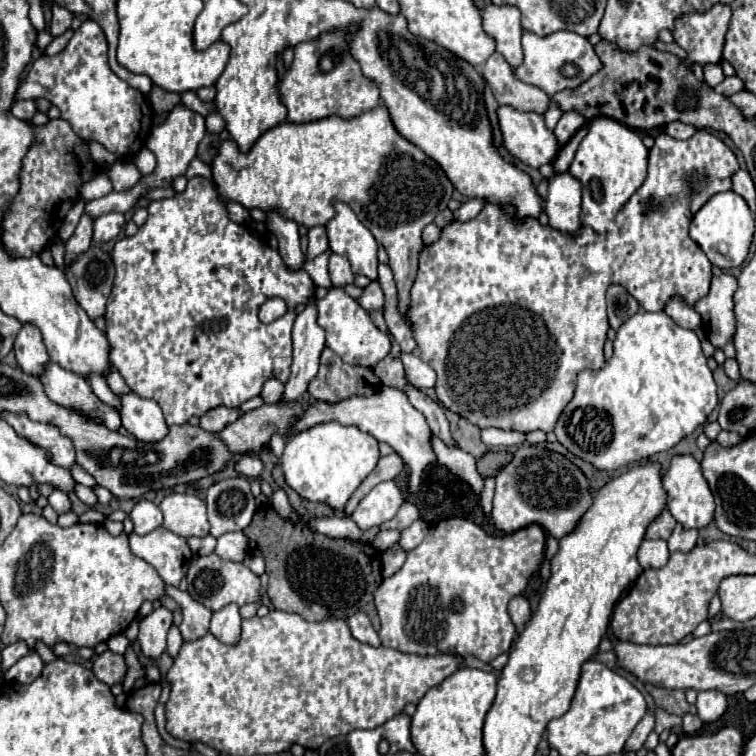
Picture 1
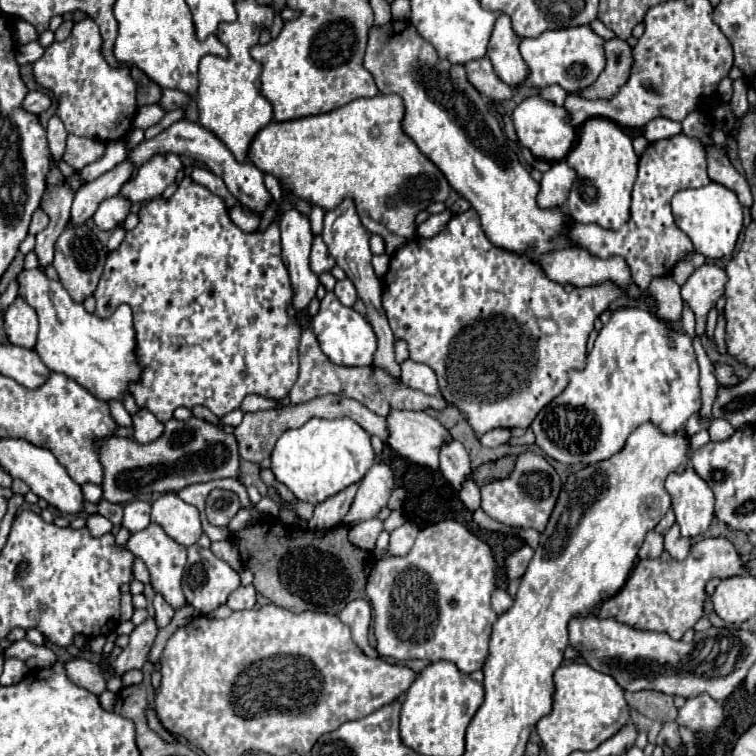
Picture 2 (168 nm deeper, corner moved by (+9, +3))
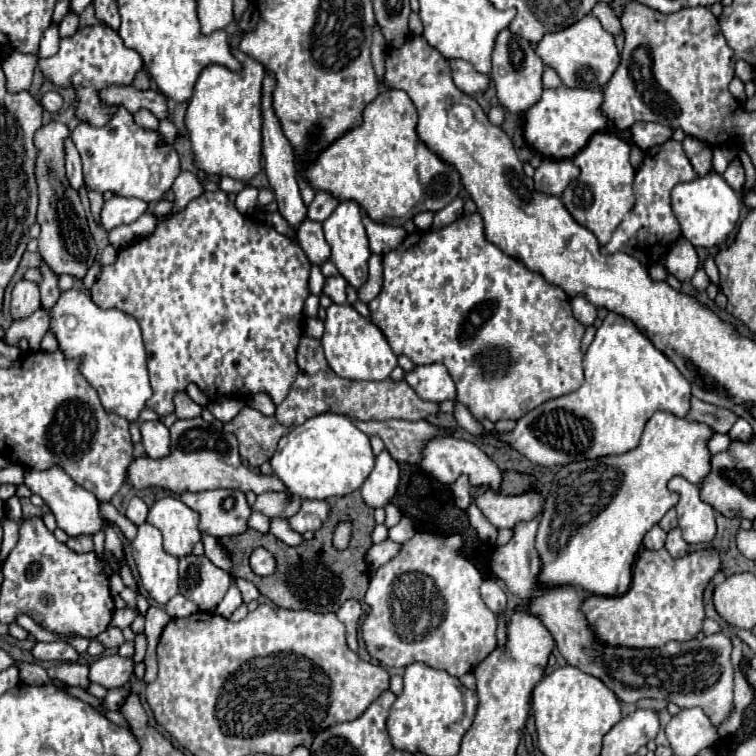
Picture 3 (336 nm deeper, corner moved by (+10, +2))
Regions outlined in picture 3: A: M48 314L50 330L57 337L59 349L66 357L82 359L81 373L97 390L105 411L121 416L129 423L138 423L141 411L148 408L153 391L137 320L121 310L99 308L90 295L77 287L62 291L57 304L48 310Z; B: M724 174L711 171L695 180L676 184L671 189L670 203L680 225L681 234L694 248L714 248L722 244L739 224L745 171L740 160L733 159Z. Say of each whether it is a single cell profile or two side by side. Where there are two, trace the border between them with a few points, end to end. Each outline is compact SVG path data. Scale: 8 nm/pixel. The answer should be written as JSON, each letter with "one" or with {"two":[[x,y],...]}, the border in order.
{"A":"one","B":{"two":[[722,174],[722,177],[736,191],[741,192]]}}

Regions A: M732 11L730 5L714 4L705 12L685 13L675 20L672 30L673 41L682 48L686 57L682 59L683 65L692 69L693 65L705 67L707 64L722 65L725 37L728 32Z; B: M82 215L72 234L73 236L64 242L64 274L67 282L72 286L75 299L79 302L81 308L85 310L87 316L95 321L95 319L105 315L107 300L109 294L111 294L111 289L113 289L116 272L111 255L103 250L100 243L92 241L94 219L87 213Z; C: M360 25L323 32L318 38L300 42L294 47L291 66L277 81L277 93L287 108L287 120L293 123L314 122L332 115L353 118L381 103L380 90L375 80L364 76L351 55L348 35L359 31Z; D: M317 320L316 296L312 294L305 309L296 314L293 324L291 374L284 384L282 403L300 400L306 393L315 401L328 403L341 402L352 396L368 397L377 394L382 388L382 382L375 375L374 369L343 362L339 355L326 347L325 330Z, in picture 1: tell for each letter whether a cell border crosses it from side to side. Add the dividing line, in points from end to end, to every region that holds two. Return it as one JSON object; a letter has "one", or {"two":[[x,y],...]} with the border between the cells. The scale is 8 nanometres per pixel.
{"A":"one","B":{"two":[[93,242],[79,254],[65,266]]},"C":"one","D":{"two":[[325,346],[319,356],[318,369],[308,382],[306,392]]}}

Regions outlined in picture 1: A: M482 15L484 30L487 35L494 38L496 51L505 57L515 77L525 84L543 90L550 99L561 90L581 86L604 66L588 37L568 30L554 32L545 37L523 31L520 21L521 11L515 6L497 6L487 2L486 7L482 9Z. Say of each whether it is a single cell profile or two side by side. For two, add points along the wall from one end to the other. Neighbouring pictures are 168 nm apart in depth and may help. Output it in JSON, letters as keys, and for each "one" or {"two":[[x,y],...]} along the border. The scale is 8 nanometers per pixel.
{"A":{"two":[[524,31],[521,34],[522,61],[511,68]]}}

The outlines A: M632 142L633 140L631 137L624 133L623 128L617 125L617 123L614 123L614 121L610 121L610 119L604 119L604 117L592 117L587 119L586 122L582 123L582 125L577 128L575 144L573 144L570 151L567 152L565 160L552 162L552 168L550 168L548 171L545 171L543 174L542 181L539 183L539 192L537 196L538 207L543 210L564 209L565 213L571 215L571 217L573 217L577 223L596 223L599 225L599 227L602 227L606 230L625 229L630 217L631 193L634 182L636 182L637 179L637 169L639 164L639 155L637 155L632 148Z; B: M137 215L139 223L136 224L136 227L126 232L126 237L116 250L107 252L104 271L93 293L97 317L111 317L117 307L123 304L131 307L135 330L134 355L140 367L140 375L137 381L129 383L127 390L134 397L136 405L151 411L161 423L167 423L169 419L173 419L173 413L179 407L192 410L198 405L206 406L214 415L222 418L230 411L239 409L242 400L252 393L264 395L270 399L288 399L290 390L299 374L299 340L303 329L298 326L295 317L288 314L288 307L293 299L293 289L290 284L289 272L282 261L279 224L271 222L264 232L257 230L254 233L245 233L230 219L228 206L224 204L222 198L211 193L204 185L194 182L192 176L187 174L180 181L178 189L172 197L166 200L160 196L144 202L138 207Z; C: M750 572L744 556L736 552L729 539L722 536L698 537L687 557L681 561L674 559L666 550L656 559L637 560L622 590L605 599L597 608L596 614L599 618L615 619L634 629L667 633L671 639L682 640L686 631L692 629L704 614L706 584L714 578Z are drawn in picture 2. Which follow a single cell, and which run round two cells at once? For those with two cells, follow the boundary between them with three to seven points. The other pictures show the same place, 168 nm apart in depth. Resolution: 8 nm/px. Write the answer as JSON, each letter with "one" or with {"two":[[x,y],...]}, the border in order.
{"A":{"two":[[565,160],[576,175],[570,187],[564,208]]},"B":"one","C":"one"}

